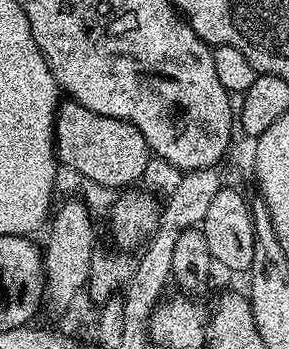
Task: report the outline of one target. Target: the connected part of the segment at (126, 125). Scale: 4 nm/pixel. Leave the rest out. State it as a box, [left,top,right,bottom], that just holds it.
[55,100,152,188]

